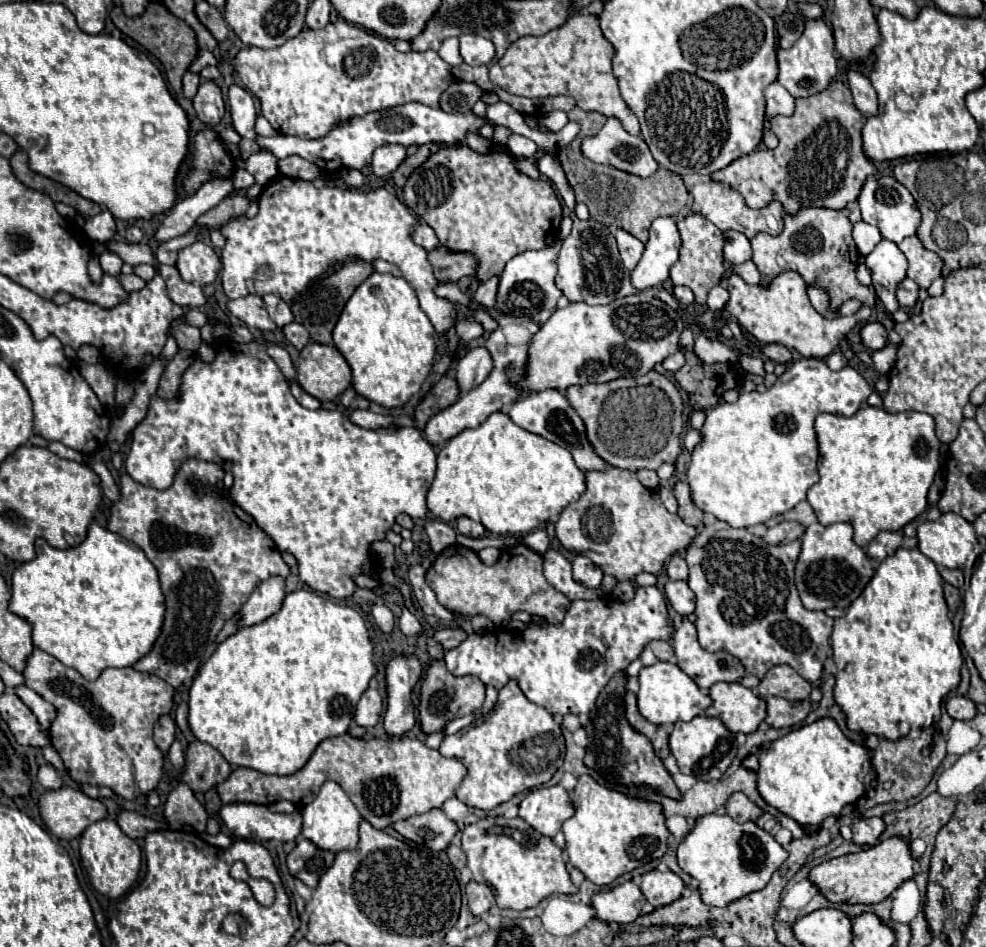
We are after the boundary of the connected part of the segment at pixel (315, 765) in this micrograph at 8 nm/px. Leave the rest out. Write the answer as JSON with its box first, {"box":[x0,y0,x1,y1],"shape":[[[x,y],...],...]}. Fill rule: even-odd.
{"box":[215,733,467,829],"shape":[[[345,733],[341,737],[321,741],[309,763],[293,775],[263,775],[247,767],[237,767],[215,789],[223,803],[245,801],[271,805],[275,801],[287,799],[301,809],[317,797],[323,781],[333,779],[345,789],[363,819],[367,819],[377,829],[385,829],[401,819],[441,807],[449,797],[455,795],[455,789],[463,781],[465,773],[467,769],[461,761],[447,759],[439,755],[439,751],[427,749],[417,739],[397,737],[367,741],[353,739]]]}

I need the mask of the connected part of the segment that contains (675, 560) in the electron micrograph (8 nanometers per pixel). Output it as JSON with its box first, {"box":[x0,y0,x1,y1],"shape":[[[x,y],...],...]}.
{"box":[665,555,689,581],"shape":[[[673,555],[665,569],[667,569],[669,579],[683,579],[683,581],[685,581],[687,575],[689,575],[689,571],[687,571],[687,563],[683,561],[681,555]]]}

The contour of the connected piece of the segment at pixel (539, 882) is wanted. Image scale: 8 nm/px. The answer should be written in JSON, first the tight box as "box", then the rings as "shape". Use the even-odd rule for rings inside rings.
{"box":[461,815,577,909],"shape":[[[497,815],[479,819],[463,829],[461,847],[467,855],[467,867],[471,869],[473,879],[479,883],[485,881],[493,887],[501,909],[529,909],[553,893],[577,893],[563,861],[563,849],[557,847],[551,837],[539,835],[521,817],[507,819]]]}

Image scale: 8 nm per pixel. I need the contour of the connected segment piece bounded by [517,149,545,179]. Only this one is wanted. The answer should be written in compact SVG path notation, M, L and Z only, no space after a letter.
M537 149L535 155L525 157L525 159L517 159L517 167L521 167L521 171L525 171L525 175L529 175L531 179L537 179L537 177L541 177L537 165L539 165L539 159L541 159L543 155L545 155L545 151L543 151L543 149Z

